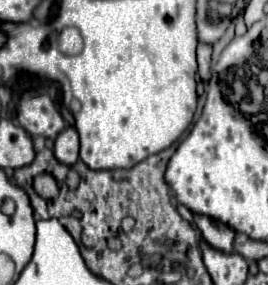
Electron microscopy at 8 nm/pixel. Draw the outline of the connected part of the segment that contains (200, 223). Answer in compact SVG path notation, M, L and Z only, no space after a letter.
M196 216L196 226L200 228L204 240L222 252L232 252L232 244L234 244L234 230L222 222L216 222L212 218L206 216Z

